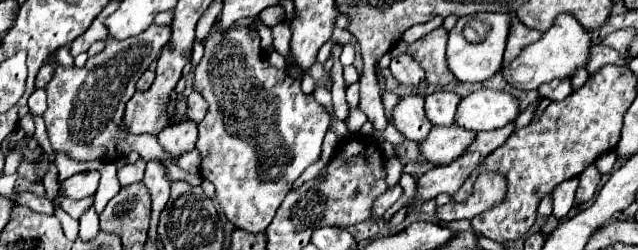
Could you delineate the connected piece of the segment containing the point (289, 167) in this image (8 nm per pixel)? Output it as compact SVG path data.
M252 21L250 25L236 25L236 27L230 27L230 29L226 29L226 31L210 31L210 35L208 35L206 41L204 41L204 57L202 57L202 61L198 63L198 67L194 69L194 91L198 91L198 93L208 101L208 113L206 113L204 121L200 121L200 125L198 125L200 135L198 135L196 147L198 147L200 153L202 153L200 175L202 175L204 179L208 179L208 181L214 183L214 187L216 187L216 199L218 199L222 211L226 213L226 217L228 217L236 227L240 227L240 229L244 229L244 231L262 233L262 231L266 231L266 227L272 223L274 213L278 211L278 207L280 207L280 203L284 201L286 193L290 191L292 183L306 171L308 165L312 165L312 163L316 163L316 161L320 159L320 155L322 155L322 141L324 141L324 135L326 135L326 131L328 131L328 127L330 127L330 115L324 111L324 107L322 107L320 103L314 101L312 95L302 93L300 81L292 79L286 71L282 71L282 69L278 69L278 67L274 67L274 65L268 63L268 55L260 49L260 39L258 39L258 35L250 35L250 29L252 29L254 25L256 25L256 21Z

